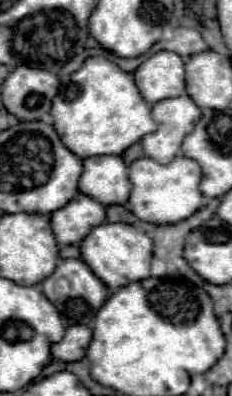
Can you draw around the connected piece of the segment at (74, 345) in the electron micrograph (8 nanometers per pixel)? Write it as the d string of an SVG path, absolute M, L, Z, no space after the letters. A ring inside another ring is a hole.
M70 325L62 341L54 343L52 357L58 361L80 361L86 355L86 347L90 345L92 331L86 325Z

